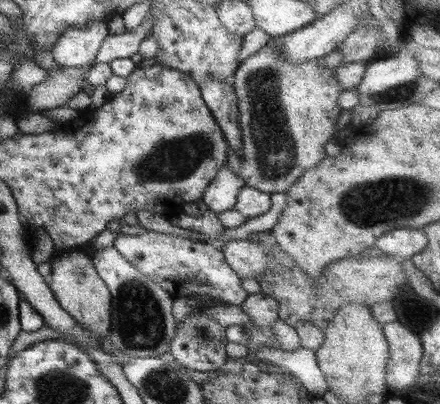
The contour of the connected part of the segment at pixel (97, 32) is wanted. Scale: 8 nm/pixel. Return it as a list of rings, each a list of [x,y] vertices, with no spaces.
[[[93,21],[85,27],[65,29],[52,48],[53,60],[60,66],[83,70],[94,66],[102,43],[109,36],[103,21]]]

